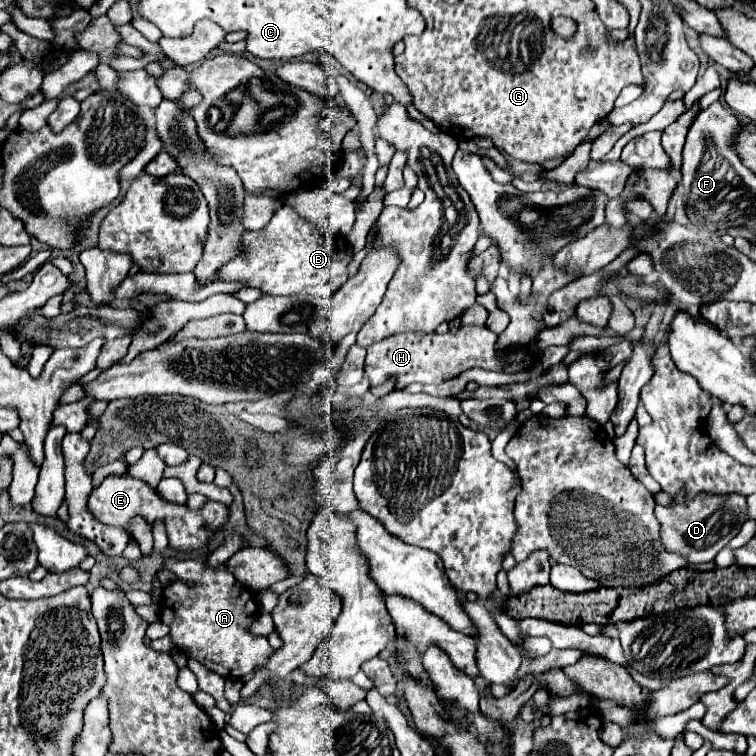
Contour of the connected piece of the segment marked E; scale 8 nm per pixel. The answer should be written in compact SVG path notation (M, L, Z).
M109 474L109 476L105 476L105 480L97 488L91 490L91 494L87 498L87 510L101 524L123 528L129 534L131 540L135 540L133 534L131 534L131 520L133 518L141 516L151 528L159 520L159 522L165 524L167 538L169 538L169 548L173 548L177 552L193 552L193 550L207 548L209 542L211 542L211 538L219 530L223 530L223 526L227 524L227 518L229 518L229 506L225 506L223 502L209 500L209 502L203 504L203 508L191 510L185 504L173 504L173 502L165 500L145 480L133 478L131 474L123 474L123 476Z

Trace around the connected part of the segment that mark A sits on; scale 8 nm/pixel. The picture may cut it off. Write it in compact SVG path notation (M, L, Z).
M205 558L199 560L167 560L165 564L181 580L193 582L185 586L173 582L165 586L163 600L159 604L161 622L171 628L173 644L187 656L203 664L205 668L221 674L223 678L245 678L255 668L263 668L267 656L273 652L267 638L247 632L249 624L259 616L259 608L253 592L235 586L233 574L223 566L209 570Z

